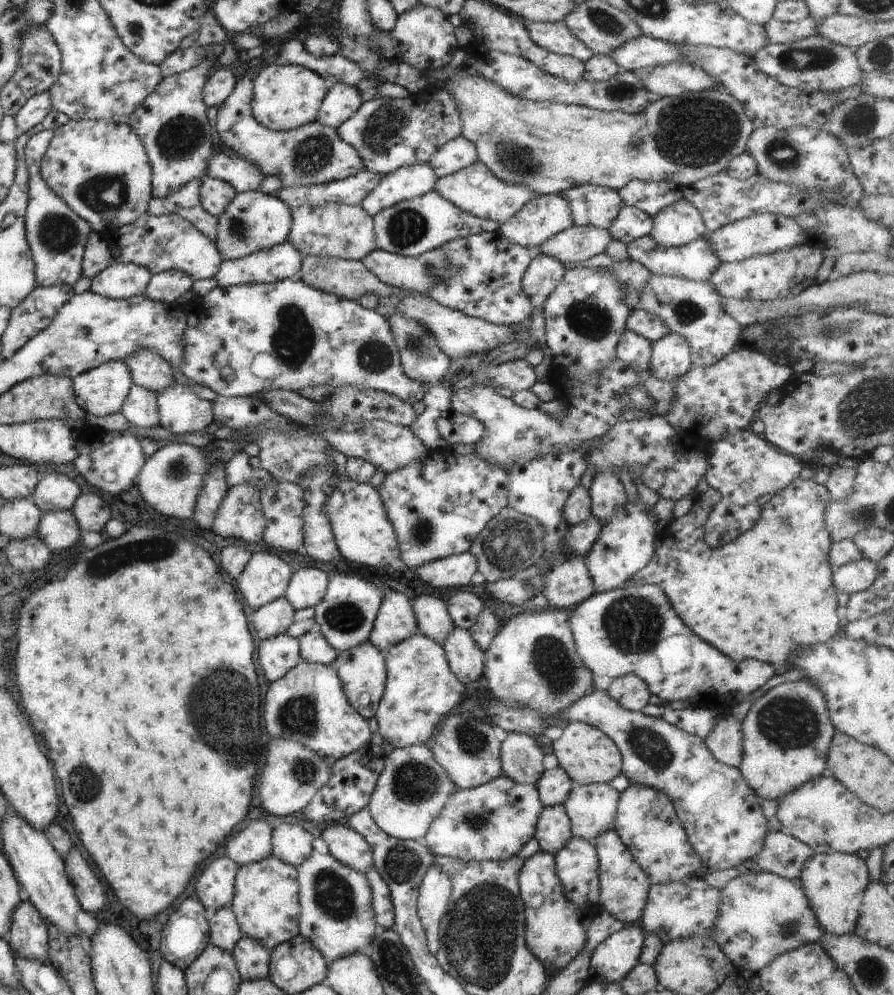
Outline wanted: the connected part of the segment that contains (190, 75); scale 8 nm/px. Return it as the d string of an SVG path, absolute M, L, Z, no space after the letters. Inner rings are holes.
M223 44L207 46L207 56L197 66L162 78L157 87L145 96L127 116L127 126L135 132L143 146L151 170L151 197L167 198L173 190L193 178L206 177L207 160L216 143L212 126L206 120L206 107L201 100L207 71L223 52Z

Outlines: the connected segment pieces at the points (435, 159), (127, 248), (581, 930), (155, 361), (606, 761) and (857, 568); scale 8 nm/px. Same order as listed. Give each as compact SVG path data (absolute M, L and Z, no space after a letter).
M457 136L440 146L430 157L428 164L435 177L439 178L454 174L477 162L478 157L473 144L463 136Z
M144 213L120 228L106 229L101 237L111 252L113 262L141 266L151 275L174 269L187 274L194 282L213 279L223 261L214 242L203 236L185 218L175 214L152 216Z
M538 851L524 860L517 874L518 892L521 903L525 906L525 946L529 952L533 952L533 956L541 962L545 970L561 970L583 950L585 930L591 920L583 916L583 909L565 900L561 886L555 878L554 865L551 854Z
M145 348L127 356L122 362L128 369L133 385L147 388L155 395L163 392L163 388L167 388L174 380L169 364Z
M578 722L567 723L561 728L561 735L551 744L552 754L557 759L557 766L571 778L573 785L608 784L620 774L619 751L605 734L596 728Z
M860 559L837 569L833 569L831 582L838 593L851 595L866 590L877 578L877 564L868 559Z

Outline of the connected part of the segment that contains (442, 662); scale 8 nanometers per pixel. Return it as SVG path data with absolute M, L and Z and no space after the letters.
M418 632L390 647L384 662L385 688L374 715L383 742L393 749L427 744L439 722L456 710L466 688L451 674L441 645Z

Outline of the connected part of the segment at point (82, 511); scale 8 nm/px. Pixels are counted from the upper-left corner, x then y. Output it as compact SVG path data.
M89 490L79 492L70 512L75 518L78 529L91 530L91 532L101 532L105 523L111 519L109 508L103 504L103 500Z

